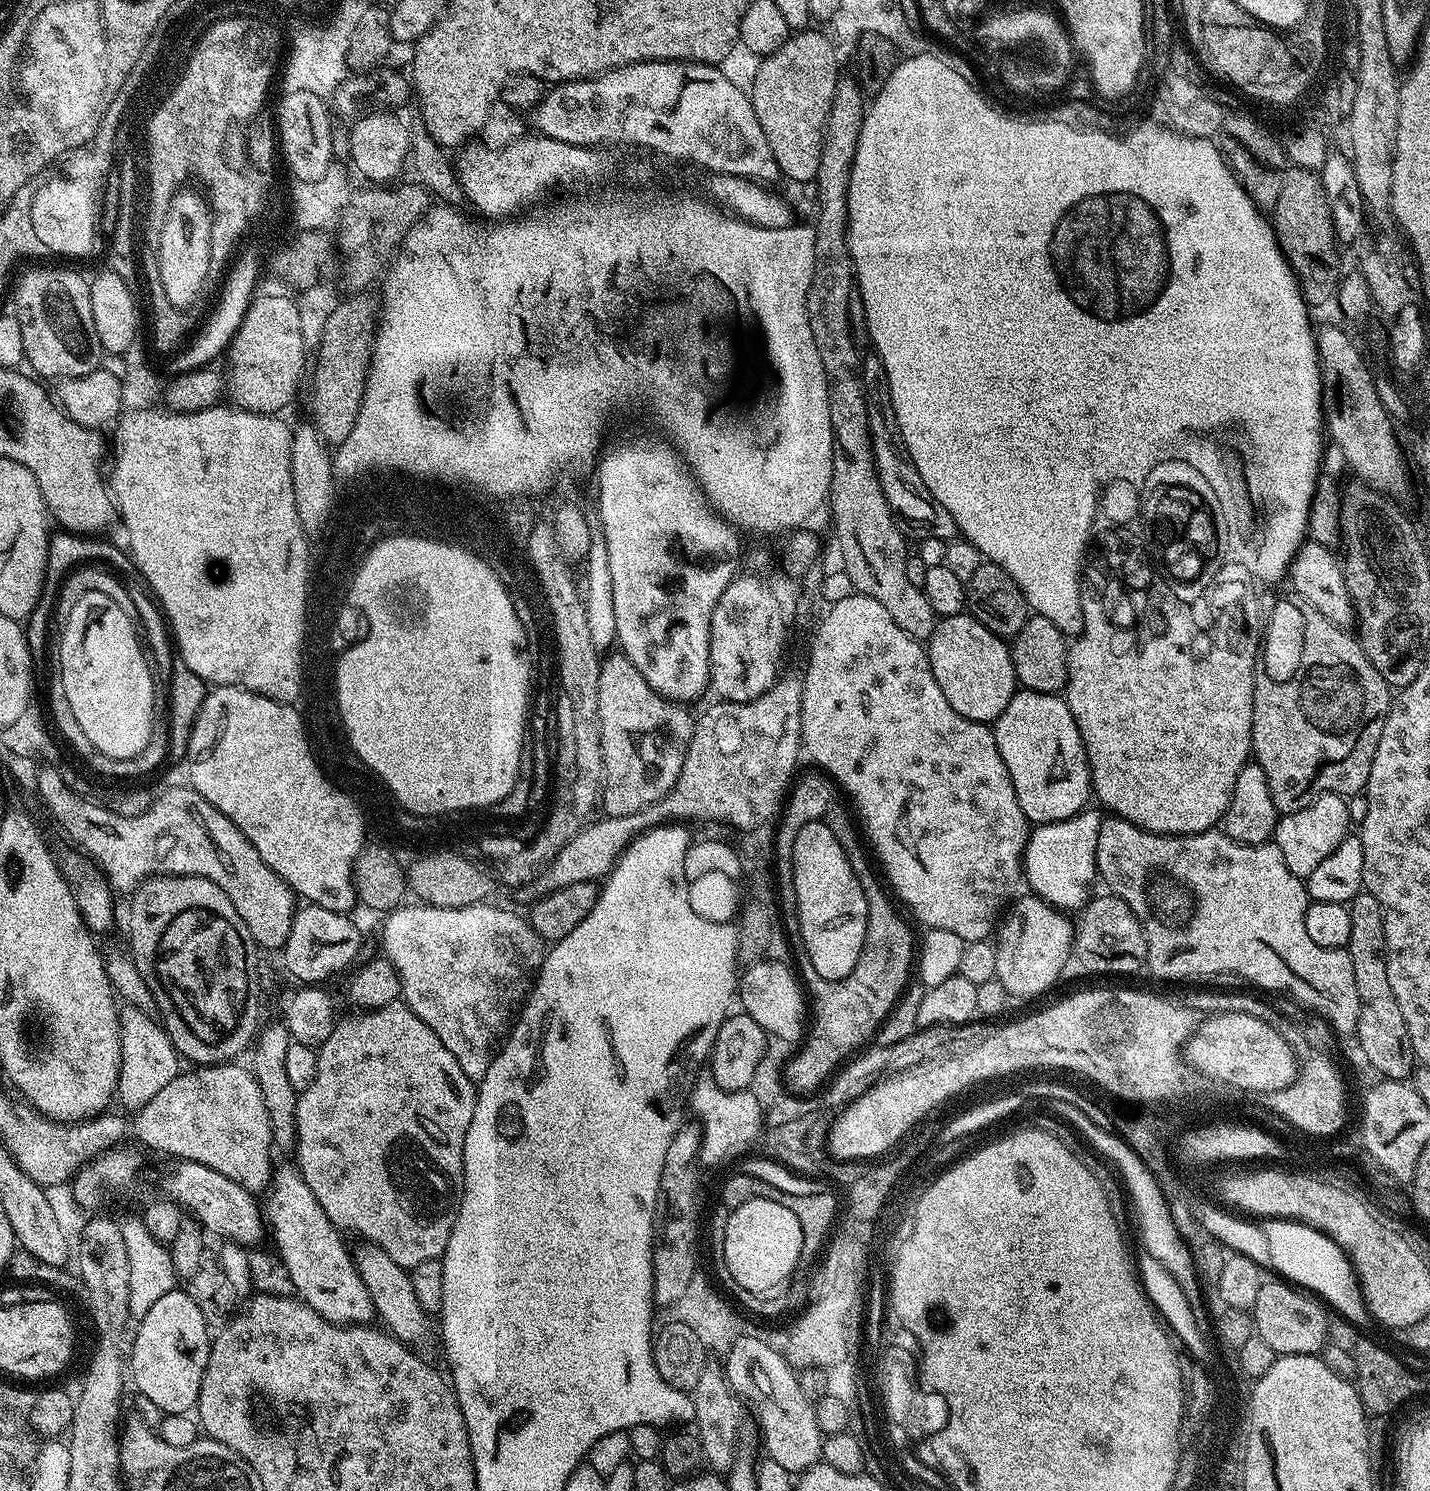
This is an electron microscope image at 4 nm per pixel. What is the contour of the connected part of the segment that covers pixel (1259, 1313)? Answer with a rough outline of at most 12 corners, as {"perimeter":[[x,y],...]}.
{"perimeter":[[1266,1282],[1255,1335],[1282,1356],[1317,1355],[1329,1313],[1291,1283]]}

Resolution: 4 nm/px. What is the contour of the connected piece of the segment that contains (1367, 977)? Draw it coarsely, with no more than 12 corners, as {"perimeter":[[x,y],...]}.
{"perimeter":[[1366,890],[1348,904],[1355,1035],[1389,1080],[1409,1079],[1411,1041],[1386,971],[1385,922]]}

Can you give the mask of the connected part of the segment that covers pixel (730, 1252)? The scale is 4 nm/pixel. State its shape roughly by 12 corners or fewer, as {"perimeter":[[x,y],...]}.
{"perimeter":[[754,1198],[724,1224],[724,1264],[747,1293],[789,1283],[805,1255],[782,1202]]}

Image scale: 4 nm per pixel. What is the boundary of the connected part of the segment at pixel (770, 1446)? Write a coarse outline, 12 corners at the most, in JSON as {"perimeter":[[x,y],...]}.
{"perimeter":[[745,1334],[723,1368],[756,1404],[767,1459],[821,1463],[825,1435],[787,1355]]}

